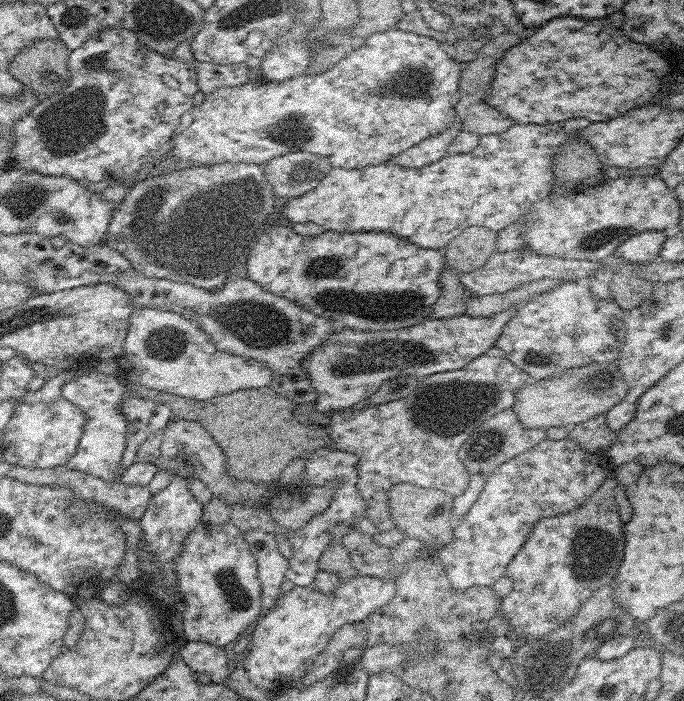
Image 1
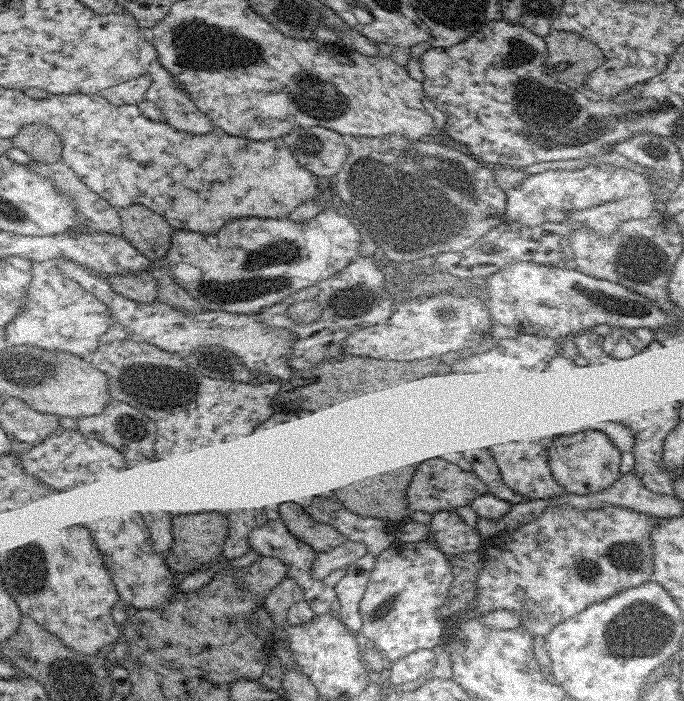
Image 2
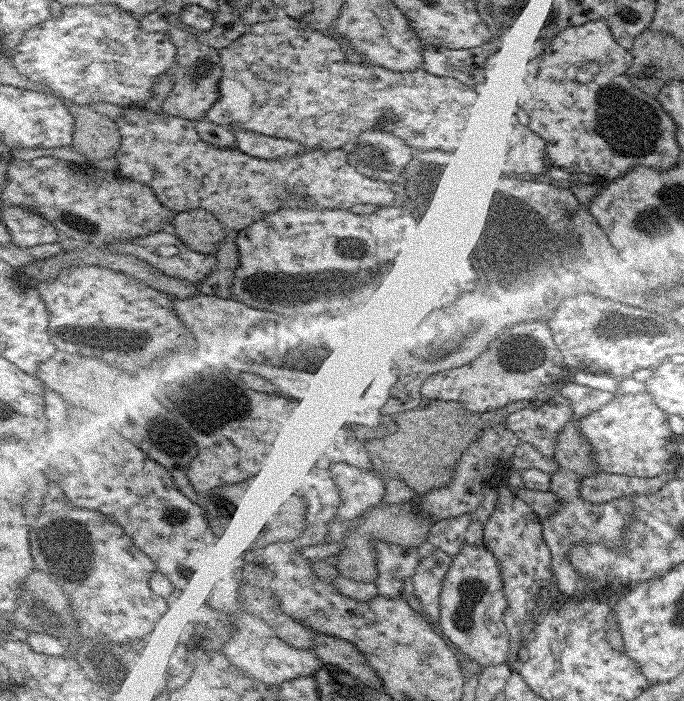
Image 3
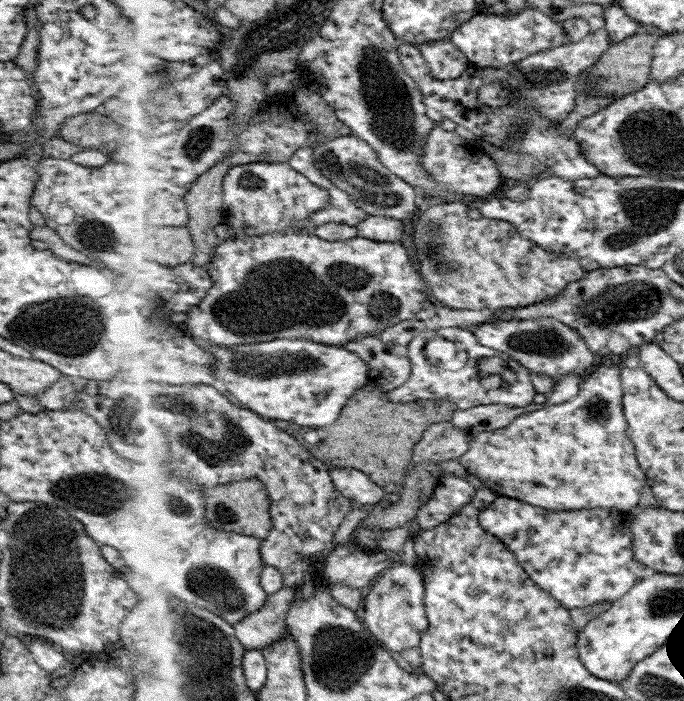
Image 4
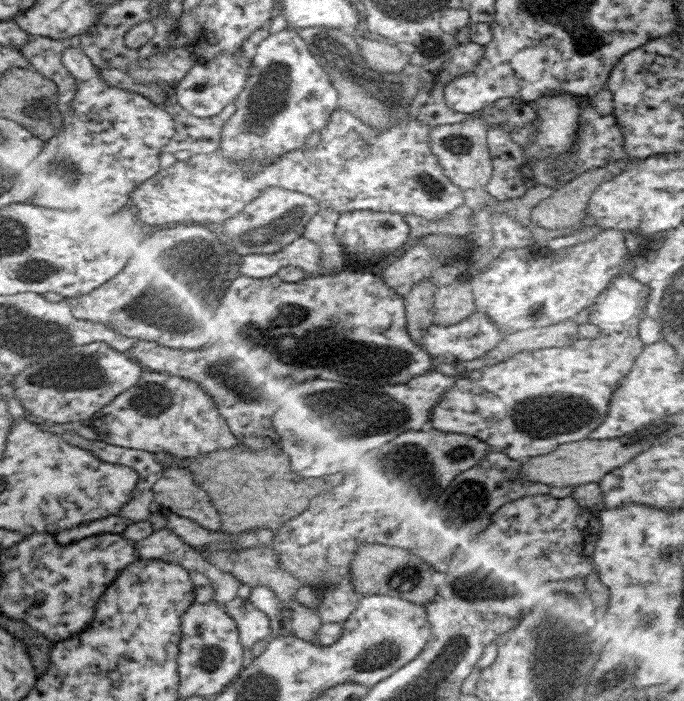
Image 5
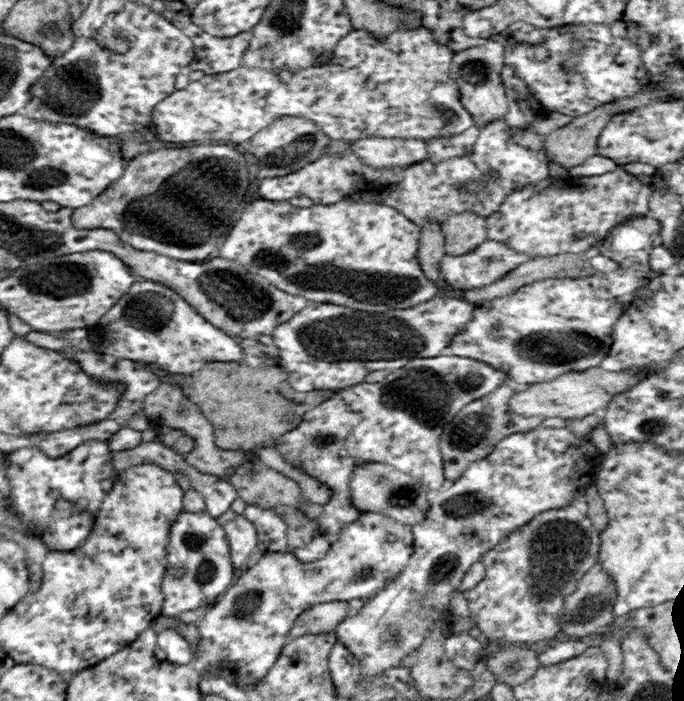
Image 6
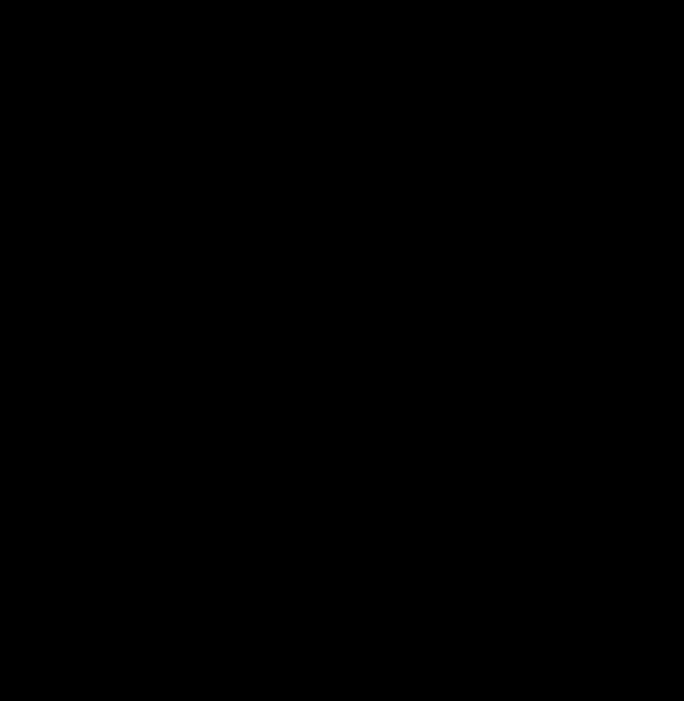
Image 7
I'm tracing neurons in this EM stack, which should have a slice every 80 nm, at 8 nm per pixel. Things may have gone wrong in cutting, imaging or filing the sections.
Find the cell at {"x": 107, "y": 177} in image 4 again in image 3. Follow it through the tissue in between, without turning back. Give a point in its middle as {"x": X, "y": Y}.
{"x": 88, "y": 205}

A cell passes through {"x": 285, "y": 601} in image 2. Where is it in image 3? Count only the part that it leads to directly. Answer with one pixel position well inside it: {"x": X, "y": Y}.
{"x": 407, "y": 524}

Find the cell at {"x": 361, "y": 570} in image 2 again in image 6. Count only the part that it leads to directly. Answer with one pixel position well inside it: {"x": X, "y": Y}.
{"x": 242, "y": 538}

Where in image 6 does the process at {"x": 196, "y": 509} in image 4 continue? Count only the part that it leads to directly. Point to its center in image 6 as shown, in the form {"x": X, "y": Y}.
{"x": 238, "y": 640}

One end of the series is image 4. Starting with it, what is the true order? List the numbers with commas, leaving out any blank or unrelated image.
4, 5, 6, 3, 1, 2

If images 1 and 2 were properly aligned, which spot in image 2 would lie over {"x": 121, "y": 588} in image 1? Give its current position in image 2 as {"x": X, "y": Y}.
{"x": 500, "y": 605}

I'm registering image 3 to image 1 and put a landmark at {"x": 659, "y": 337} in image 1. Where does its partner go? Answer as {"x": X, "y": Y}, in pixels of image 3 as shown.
{"x": 12, "y": 320}

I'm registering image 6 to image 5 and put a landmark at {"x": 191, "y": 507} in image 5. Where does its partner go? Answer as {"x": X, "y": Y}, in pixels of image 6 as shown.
{"x": 183, "y": 419}

